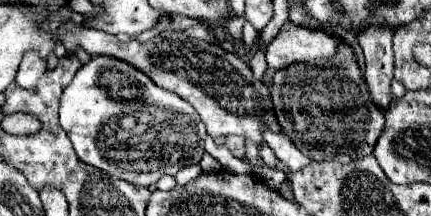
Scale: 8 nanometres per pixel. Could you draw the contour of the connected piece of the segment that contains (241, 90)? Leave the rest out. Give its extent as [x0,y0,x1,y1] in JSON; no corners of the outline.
[59,22,279,144]

